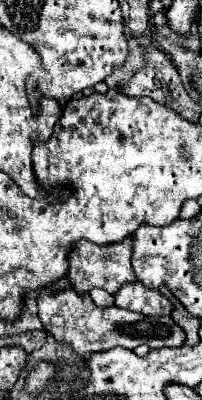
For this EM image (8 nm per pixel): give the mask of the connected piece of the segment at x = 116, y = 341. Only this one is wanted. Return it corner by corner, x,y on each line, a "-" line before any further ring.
65,288
59,292
43,290
37,298
43,328
63,346
69,346
83,358
89,358
93,352
105,352
115,346
133,350
139,344
147,344
149,348
177,348
183,344
183,330
171,320
171,316
143,316
131,310
123,310
117,306
99,308
91,300
89,294
79,294
75,288

